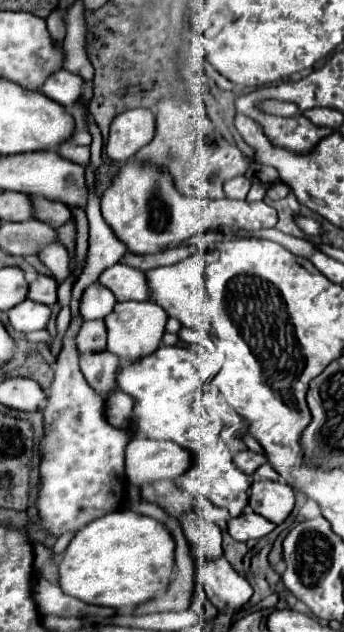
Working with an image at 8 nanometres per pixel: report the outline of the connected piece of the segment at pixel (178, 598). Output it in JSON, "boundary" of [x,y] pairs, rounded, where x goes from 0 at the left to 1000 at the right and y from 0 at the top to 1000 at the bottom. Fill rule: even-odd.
{"boundary":[[[529,840],[506,847],[512,853],[512,894],[517,894],[517,910],[494,922],[488,935],[471,945],[453,945],[407,960],[395,960],[384,970],[390,973],[419,973],[419,970],[453,970],[453,967],[529,967],[552,960],[552,945],[564,935],[564,888],[552,884],[552,866],[541,866],[541,850]]]}

